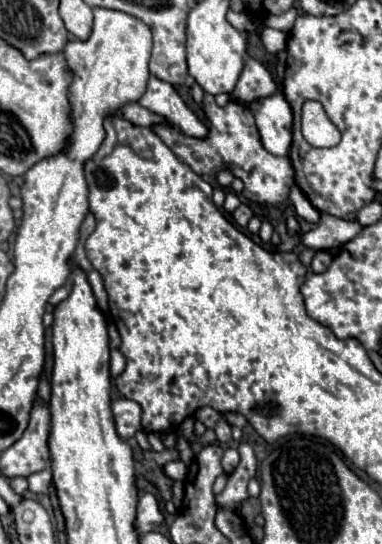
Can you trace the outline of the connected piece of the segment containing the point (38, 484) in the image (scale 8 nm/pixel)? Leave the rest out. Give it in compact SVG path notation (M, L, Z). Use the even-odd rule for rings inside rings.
M48 469L40 471L40 473L34 473L28 477L28 483L30 483L30 491L32 493L46 493L48 491L48 485L52 481L52 473Z

